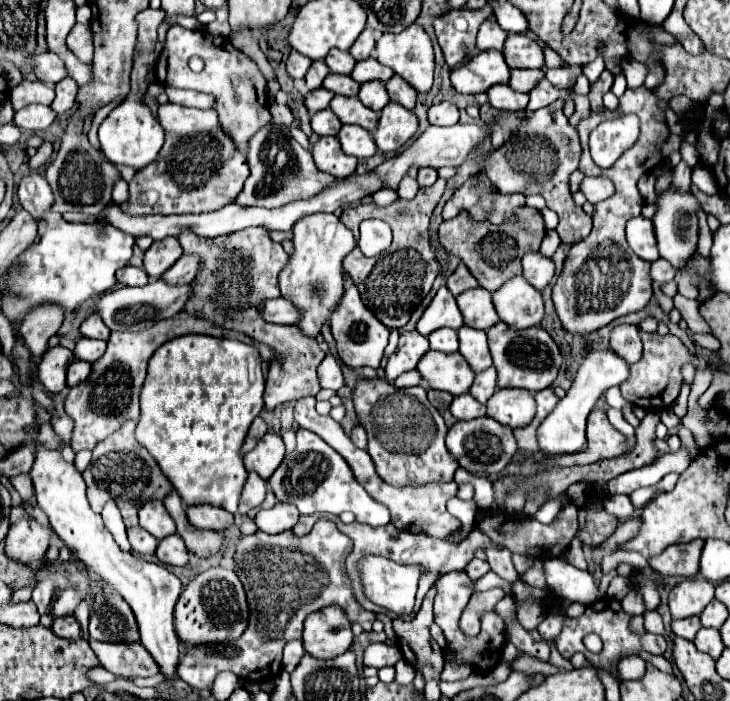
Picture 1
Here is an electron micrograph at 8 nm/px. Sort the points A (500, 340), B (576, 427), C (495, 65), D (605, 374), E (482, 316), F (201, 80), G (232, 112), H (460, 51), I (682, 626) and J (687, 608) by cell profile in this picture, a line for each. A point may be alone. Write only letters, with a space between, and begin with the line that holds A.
A
B D
C
E
F G
H
I
J

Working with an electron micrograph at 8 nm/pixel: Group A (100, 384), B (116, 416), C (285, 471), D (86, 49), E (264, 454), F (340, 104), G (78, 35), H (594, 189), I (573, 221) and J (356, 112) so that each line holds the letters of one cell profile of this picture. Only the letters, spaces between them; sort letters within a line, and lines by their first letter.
A B
C
D G
E
F J
H
I

